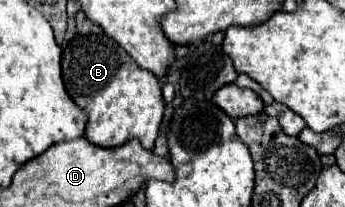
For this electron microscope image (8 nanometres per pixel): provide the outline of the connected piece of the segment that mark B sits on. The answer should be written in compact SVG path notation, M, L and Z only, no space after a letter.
M104 34L76 36L72 42L64 46L62 74L64 74L66 92L76 102L76 106L80 106L88 114L88 122L84 130L84 138L88 142L102 148L114 148L136 138L146 150L154 150L154 142L164 118L164 100L162 100L160 82L150 70L142 70L112 38L106 38Z

